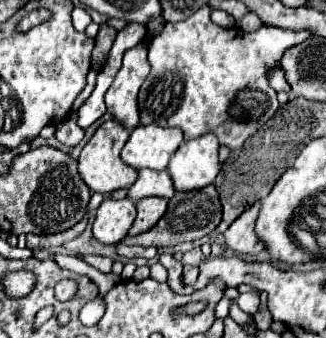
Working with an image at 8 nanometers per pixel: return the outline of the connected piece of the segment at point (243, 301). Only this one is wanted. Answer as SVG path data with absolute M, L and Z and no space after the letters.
M240 294L238 296L238 304L246 314L256 314L258 306L260 306L260 296L258 294Z

